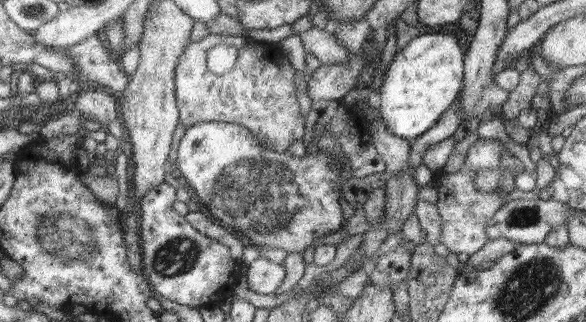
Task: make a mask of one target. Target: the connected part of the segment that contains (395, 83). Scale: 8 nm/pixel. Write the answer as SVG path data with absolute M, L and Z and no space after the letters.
M424 33L416 36L402 48L402 52L396 53L384 76L384 82L380 92L380 116L381 120L392 134L396 133L406 140L414 140L424 135L429 128L438 124L438 120L445 115L458 98L458 92L462 88L462 74L465 74L464 48L460 46L458 38L452 34Z

